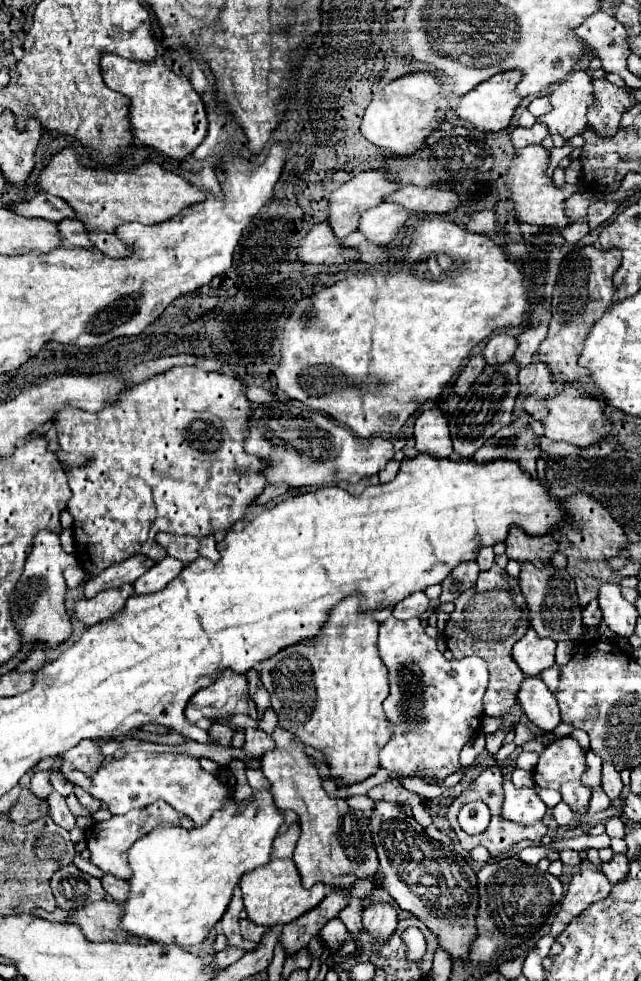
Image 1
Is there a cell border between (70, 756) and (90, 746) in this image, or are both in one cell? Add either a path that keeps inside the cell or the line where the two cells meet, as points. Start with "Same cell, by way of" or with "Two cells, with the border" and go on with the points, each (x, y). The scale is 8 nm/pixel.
Same cell, by way of (72, 755)

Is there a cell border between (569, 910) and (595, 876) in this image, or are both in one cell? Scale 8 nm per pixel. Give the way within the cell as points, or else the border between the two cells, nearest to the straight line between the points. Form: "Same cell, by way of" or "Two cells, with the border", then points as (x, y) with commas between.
Same cell, by way of (577, 899)

